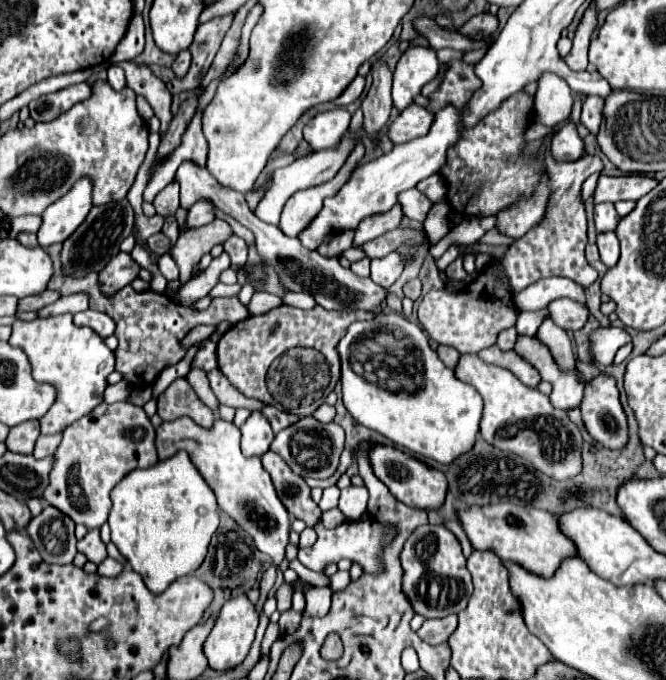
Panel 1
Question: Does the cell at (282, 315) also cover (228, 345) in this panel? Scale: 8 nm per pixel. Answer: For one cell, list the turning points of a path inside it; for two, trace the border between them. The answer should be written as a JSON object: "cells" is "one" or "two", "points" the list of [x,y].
{"cells":"one","points":[[273,317]]}

